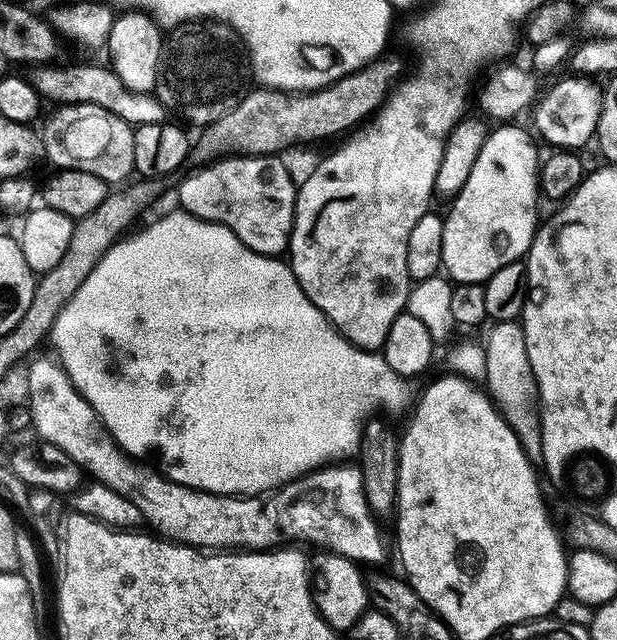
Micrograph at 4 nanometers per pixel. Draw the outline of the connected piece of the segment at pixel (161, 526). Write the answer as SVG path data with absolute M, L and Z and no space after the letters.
M52 355L40 356L28 361L29 373L25 376L25 384L29 387L27 403L31 410L33 428L41 435L38 437L44 443L59 446L63 454L67 454L76 464L80 464L82 473L89 475L90 472L96 483L105 484L111 490L122 494L132 494L131 499L136 504L138 513L150 524L148 527L156 530L164 539L202 550L272 550L286 542L310 540L313 544L322 544L330 553L356 560L361 566L384 562L385 540L381 537L381 528L377 525L376 518L373 517L376 516L375 509L369 505L367 494L363 490L361 469L356 463L333 462L328 466L314 468L313 471L300 476L298 480L282 484L280 488L268 494L255 496L216 496L213 492L199 492L195 488L175 484L164 475L145 476L144 470L136 468L133 465L136 463L122 453L117 441L109 435L104 424L95 423L93 408L71 382L60 359Z

